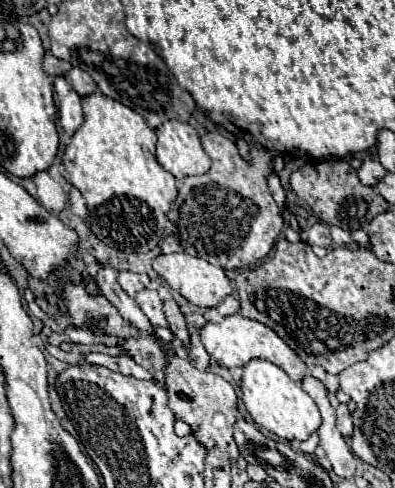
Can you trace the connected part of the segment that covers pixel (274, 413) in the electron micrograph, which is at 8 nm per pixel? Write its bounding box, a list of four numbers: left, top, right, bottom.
[240,360,322,442]

